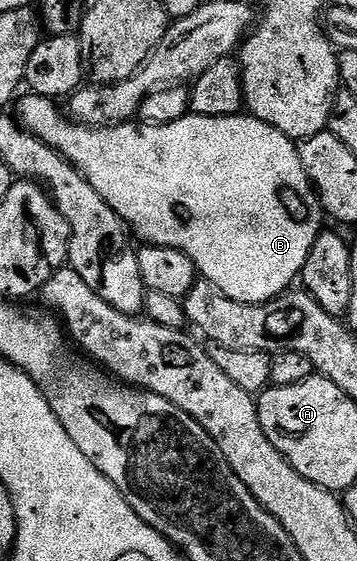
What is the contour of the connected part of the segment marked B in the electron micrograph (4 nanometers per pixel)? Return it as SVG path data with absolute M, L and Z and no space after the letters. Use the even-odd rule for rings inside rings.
M33 93L24 95L21 96L22 104L20 104L21 99L17 104L17 107L19 106L18 115L16 114L17 122L29 135L35 135L40 141L44 141L44 145L62 154L90 182L92 189L96 189L96 193L100 193L100 197L104 197L104 201L112 205L112 209L125 221L127 228L135 236L138 234L142 238L143 244L151 247L171 247L177 251L183 251L194 262L201 278L216 285L225 295L232 297L232 301L241 303L268 303L272 299L279 298L293 284L290 282L293 279L295 282L301 276L304 265L308 261L308 255L312 253L312 247L316 245L316 237L324 229L324 223L322 223L324 212L318 193L310 184L308 173L300 161L295 140L289 139L272 125L254 118L249 113L239 113L228 117L208 117L187 113L184 118L164 125L131 121L112 127L88 127L85 123L79 123L71 118L63 108L62 112L55 100Z

